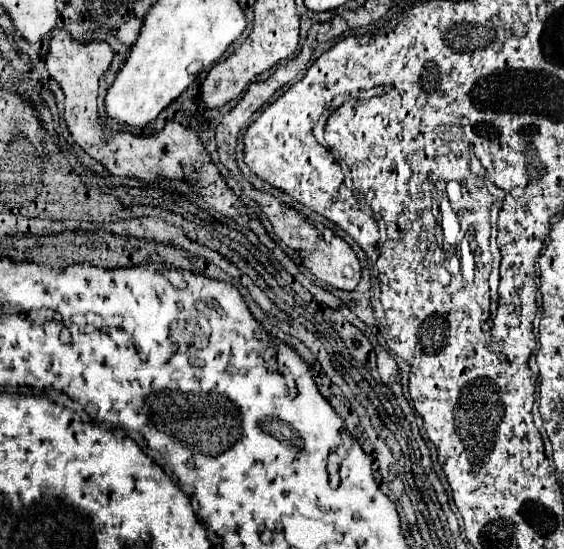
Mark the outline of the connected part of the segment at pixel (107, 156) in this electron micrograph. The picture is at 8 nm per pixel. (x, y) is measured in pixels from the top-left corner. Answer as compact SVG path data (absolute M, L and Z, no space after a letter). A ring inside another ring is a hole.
M55 28L51 32L51 48L47 54L47 70L51 78L55 78L65 94L65 120L69 126L69 132L73 140L95 160L99 160L111 174L119 176L137 176L141 180L153 180L153 178L169 178L169 180L185 180L197 194L203 196L203 200L215 208L217 212L229 216L231 220L239 224L247 224L265 246L281 250L267 234L265 226L261 224L259 214L245 206L239 196L227 186L223 176L219 174L219 168L213 164L209 152L201 144L201 138L195 130L179 124L179 122L167 122L165 128L159 134L151 136L137 136L133 132L113 132L111 128L103 128L99 122L99 110L97 110L97 84L99 78L109 70L111 60L115 56L115 50L107 42L79 42L71 36L65 28ZM91 58L99 58L99 70L97 62L93 66Z

